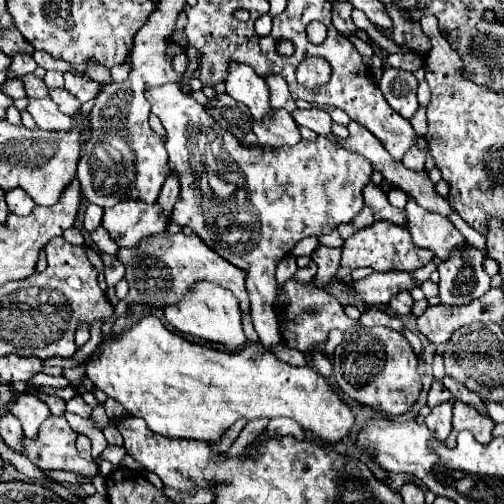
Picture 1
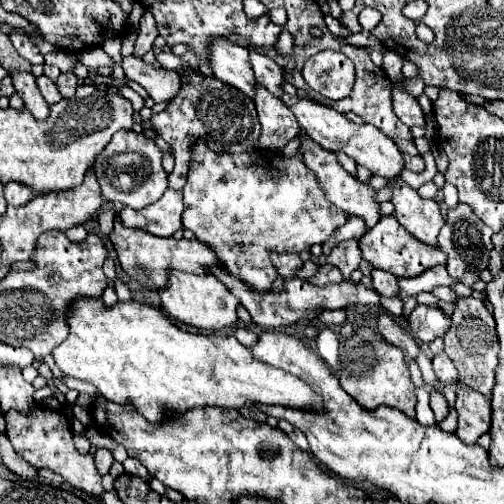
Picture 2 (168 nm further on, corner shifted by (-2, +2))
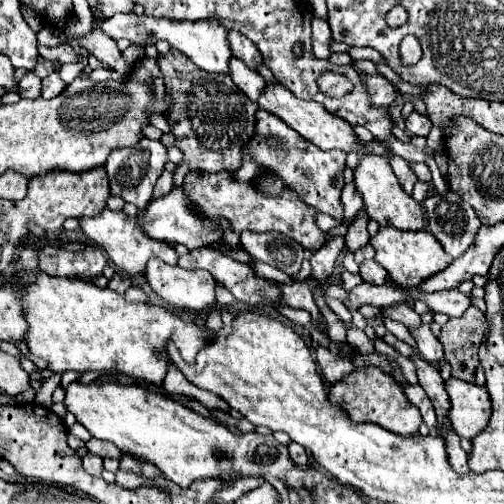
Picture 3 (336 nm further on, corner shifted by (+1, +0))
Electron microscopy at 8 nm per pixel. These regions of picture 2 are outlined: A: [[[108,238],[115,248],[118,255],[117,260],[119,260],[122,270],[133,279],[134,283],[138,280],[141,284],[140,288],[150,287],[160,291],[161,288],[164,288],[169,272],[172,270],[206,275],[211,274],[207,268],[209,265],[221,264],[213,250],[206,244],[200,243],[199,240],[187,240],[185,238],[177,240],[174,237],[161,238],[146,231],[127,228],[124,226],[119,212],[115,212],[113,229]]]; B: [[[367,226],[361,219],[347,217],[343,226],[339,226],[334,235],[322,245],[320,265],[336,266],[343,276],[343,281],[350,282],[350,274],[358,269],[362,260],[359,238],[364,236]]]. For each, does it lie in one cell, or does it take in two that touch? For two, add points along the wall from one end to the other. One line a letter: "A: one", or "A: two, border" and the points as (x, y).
A: one
B: two, border (358, 239), (345, 240), (338, 243), (327, 254), (323, 254)

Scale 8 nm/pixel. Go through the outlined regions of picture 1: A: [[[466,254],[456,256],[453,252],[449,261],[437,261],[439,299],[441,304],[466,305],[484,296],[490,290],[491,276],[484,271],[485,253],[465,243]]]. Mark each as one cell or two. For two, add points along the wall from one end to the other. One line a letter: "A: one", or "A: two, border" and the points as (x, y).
A: one

